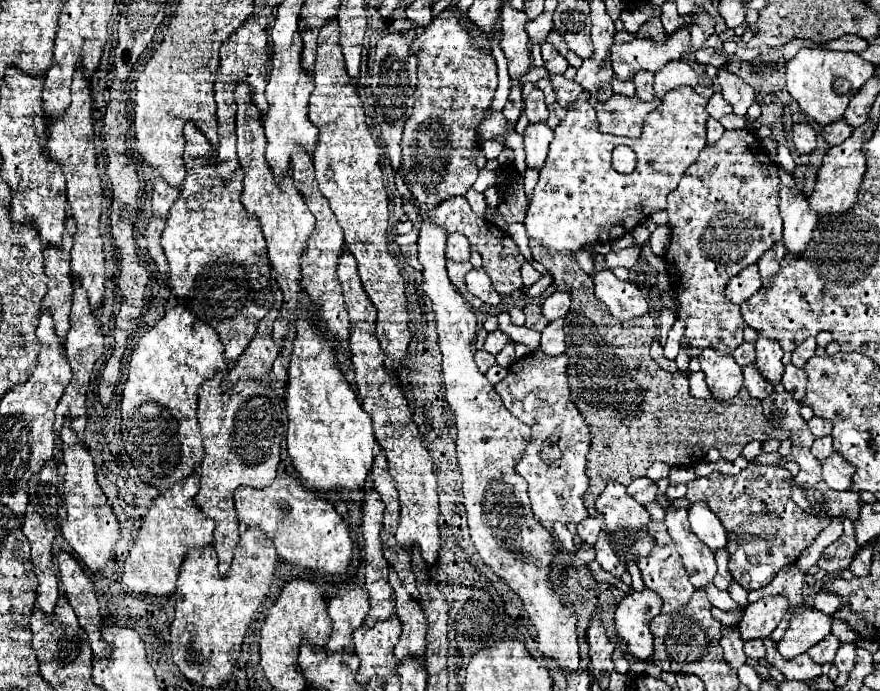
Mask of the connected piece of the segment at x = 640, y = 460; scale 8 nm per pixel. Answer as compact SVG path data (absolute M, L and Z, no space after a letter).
M536 249L534 259L540 261L548 269L548 273L554 277L556 291L568 291L572 297L572 307L570 307L570 313L566 315L566 325L564 325L566 347L568 347L566 355L570 357L568 381L570 381L574 403L578 405L580 413L584 415L592 431L592 445L586 455L588 489L584 493L584 507L590 513L594 513L594 501L598 493L602 493L602 489L606 487L606 481L618 481L628 487L632 479L644 477L652 463L662 461L668 467L694 467L704 461L710 449L718 449L724 459L732 461L742 453L748 441L766 441L766 439L784 441L790 437L790 431L770 425L770 421L762 413L760 401L752 399L746 393L746 389L742 389L730 401L694 399L690 395L686 372L672 374L664 371L648 355L650 343L657 338L658 332L653 317L646 313L630 321L614 319L594 295L594 281L590 275L582 271L578 261L574 259L574 253Z

